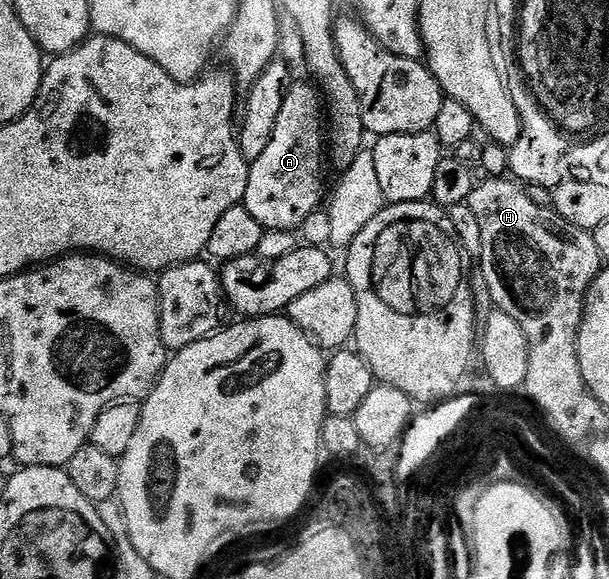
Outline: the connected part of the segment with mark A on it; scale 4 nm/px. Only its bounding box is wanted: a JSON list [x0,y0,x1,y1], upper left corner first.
[242,83,326,232]

